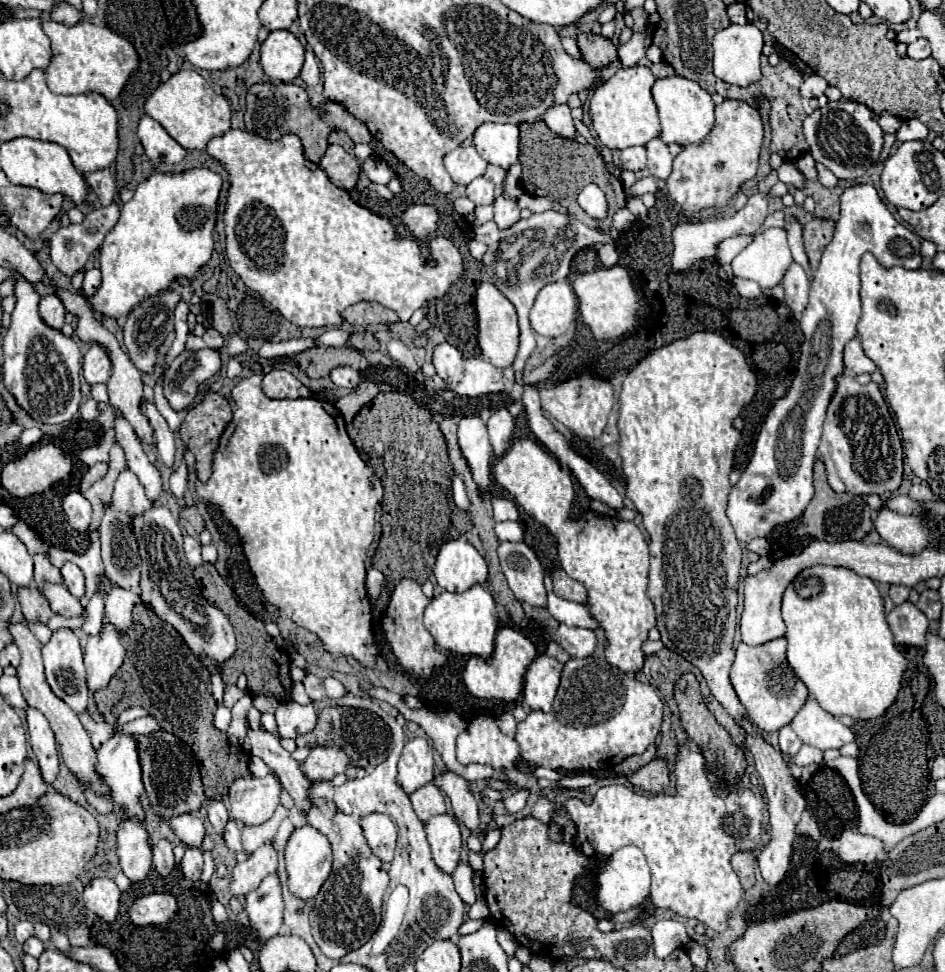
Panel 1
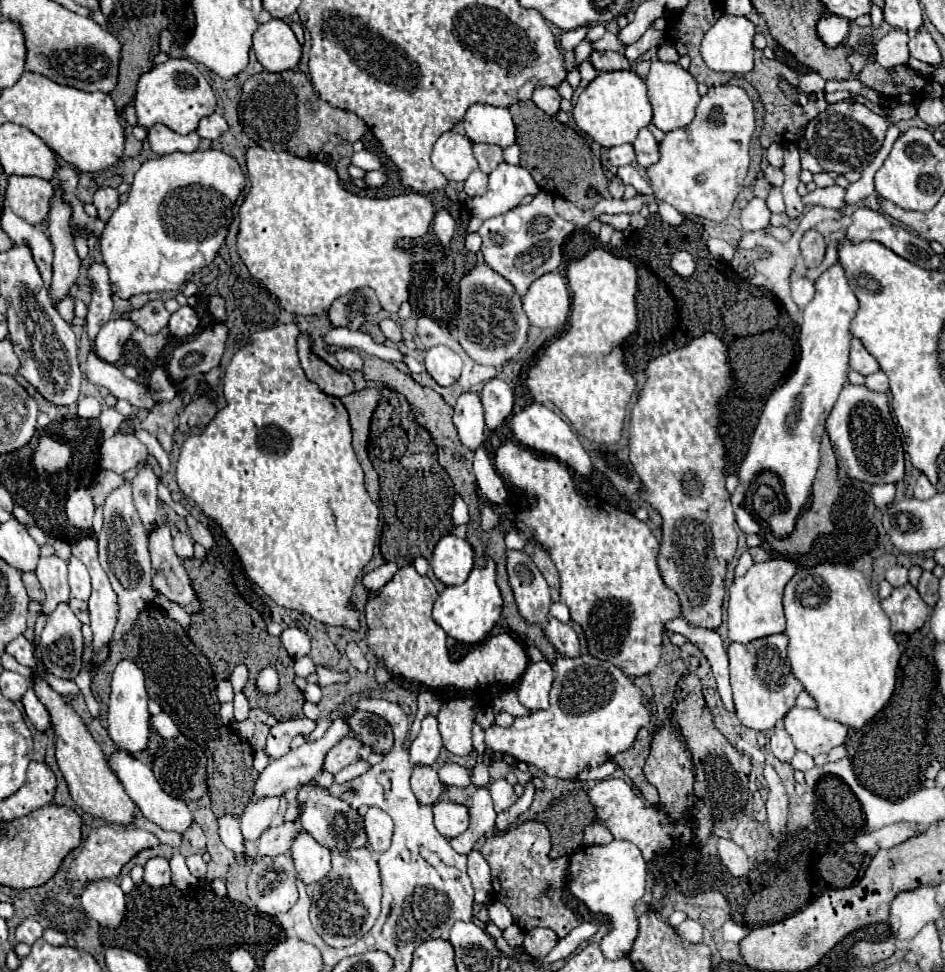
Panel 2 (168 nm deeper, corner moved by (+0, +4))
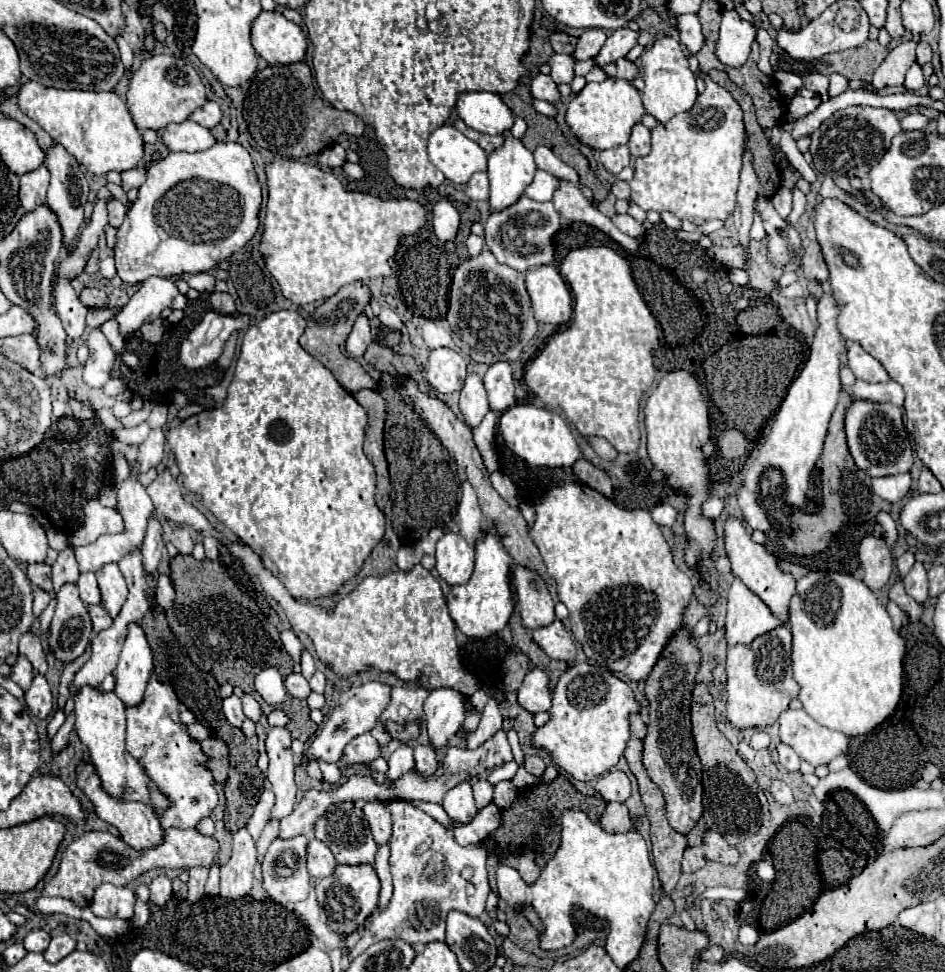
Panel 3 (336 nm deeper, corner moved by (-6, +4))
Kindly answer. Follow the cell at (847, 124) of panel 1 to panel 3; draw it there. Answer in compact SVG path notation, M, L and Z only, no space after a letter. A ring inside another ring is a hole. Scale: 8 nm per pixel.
M850 106L838 110L812 134L810 154L814 158L814 170L830 176L866 176L874 164L886 154L892 138L902 132L900 120L892 110L872 106Z

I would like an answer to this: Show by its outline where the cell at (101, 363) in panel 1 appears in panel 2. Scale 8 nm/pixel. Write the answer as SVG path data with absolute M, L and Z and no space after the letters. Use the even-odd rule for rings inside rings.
M110 318L96 336L94 352L112 364L118 362L122 348L134 330L136 324L130 318Z

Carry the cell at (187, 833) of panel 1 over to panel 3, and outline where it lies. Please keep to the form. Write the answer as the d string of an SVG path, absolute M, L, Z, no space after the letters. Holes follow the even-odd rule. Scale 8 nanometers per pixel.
M86 686L78 692L76 700L76 730L82 744L90 750L90 762L96 766L96 772L102 780L104 790L120 800L138 800L150 806L156 814L162 814L166 808L172 808L168 796L162 796L154 784L150 784L150 776L142 772L138 760L126 752L126 714L124 704L116 698L114 692L98 692L92 686Z

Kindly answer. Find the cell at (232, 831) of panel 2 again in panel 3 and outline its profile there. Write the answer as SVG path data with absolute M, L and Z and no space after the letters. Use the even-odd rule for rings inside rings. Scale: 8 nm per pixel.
M240 828L234 832L230 862L220 867L220 896L230 900L246 896L252 888L254 864L256 864L254 840L246 832L246 828Z

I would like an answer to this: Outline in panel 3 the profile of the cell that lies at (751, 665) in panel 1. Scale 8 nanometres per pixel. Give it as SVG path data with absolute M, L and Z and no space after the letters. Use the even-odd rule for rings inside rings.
M780 626L768 634L758 636L750 646L736 644L728 650L726 674L728 674L728 712L726 718L734 728L766 728L778 722L778 716L788 708L800 692L792 678L792 634L790 628Z

